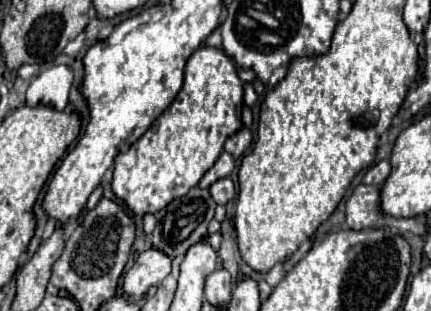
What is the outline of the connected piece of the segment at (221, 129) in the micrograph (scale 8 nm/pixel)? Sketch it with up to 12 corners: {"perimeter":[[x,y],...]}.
{"perimeter":[[187,60],[173,104],[115,158],[135,214],[195,188],[241,130],[237,64]]}

